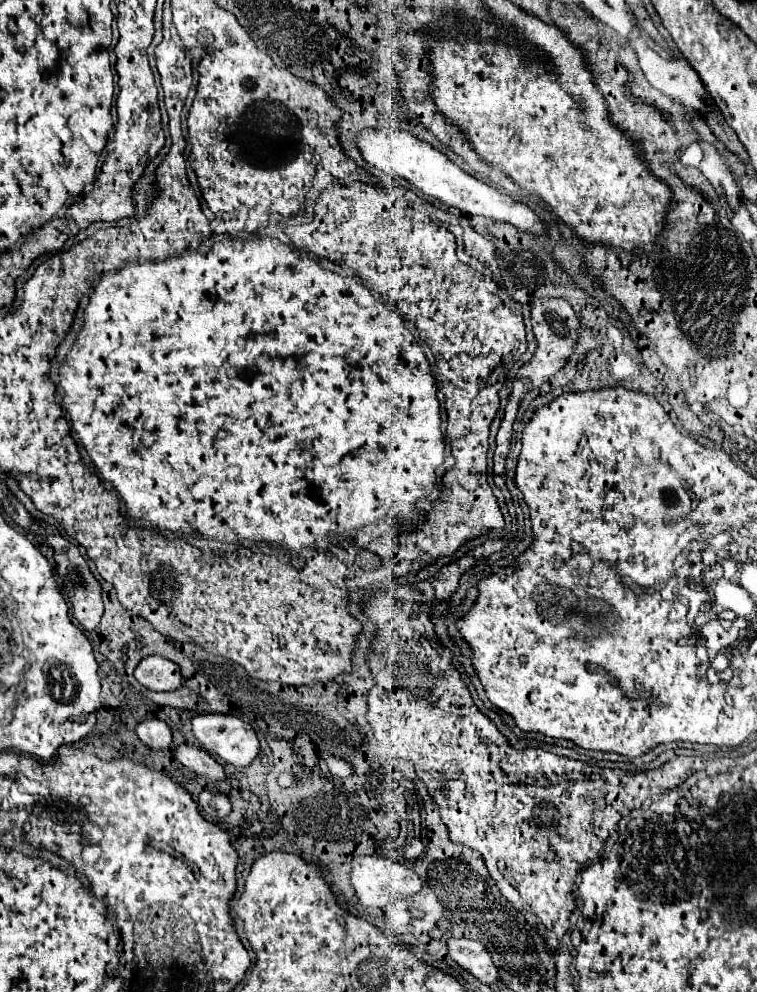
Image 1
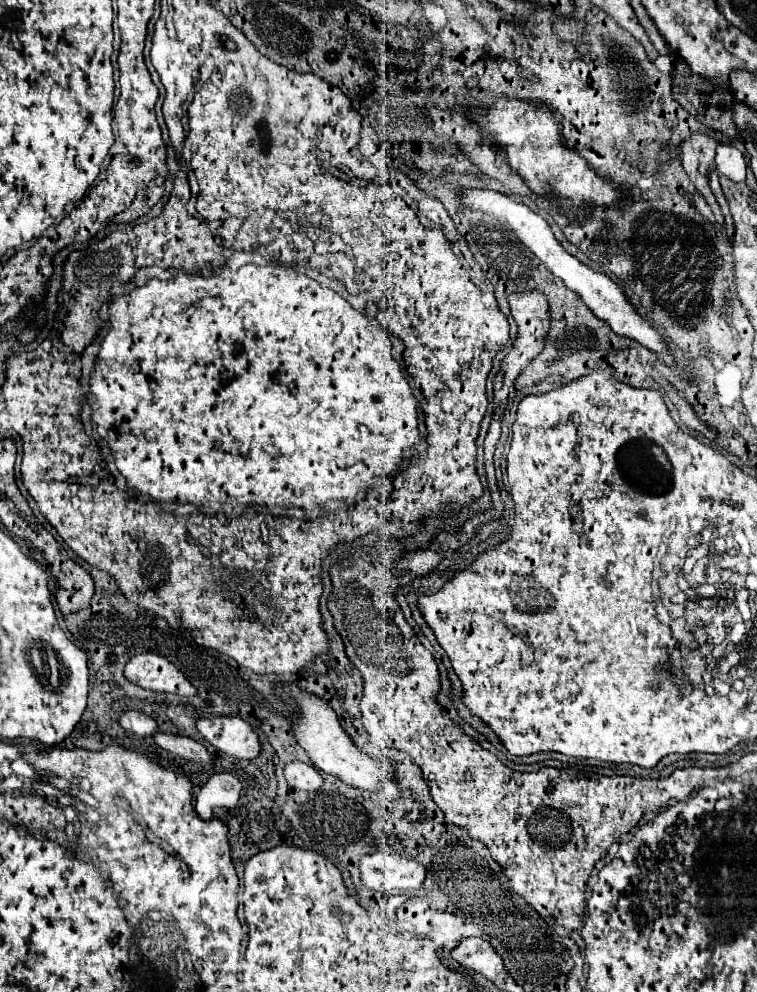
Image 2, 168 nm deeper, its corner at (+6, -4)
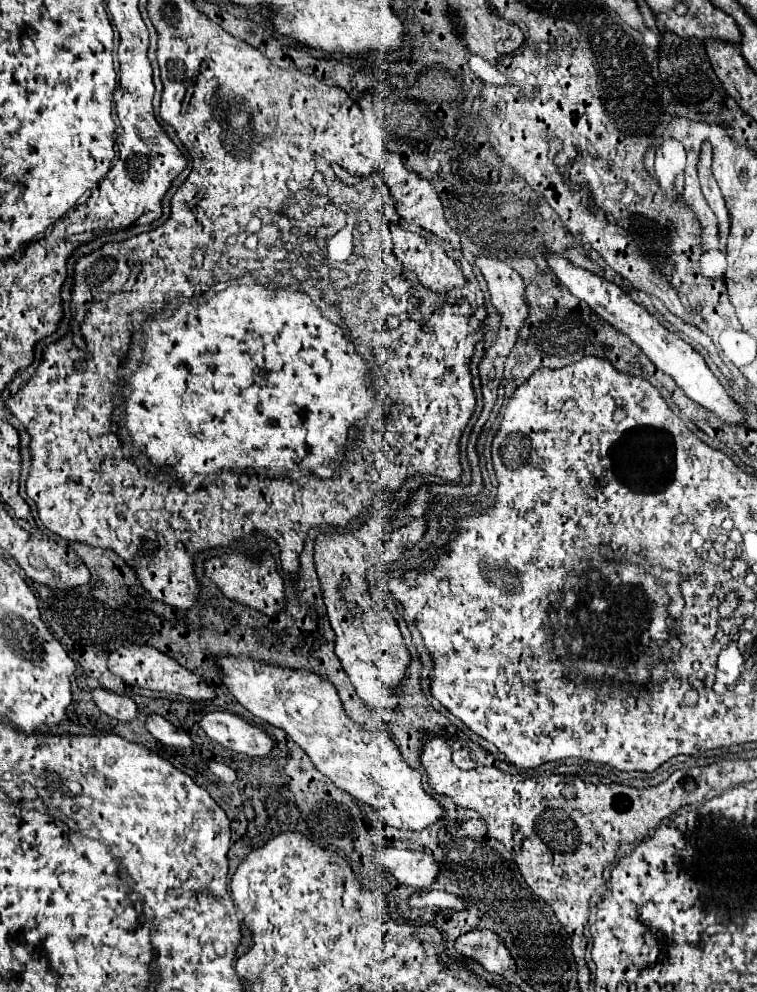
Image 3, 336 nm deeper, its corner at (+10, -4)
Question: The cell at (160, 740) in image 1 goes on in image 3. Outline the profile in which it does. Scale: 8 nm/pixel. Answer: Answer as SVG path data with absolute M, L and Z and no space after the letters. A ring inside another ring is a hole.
M96 687L92 691L92 697L94 697L98 709L102 713L106 713L108 717L112 717L112 719L134 721L138 717L138 707L130 697L124 697L124 695L118 695L118 693L110 693L110 691L102 689L102 687Z

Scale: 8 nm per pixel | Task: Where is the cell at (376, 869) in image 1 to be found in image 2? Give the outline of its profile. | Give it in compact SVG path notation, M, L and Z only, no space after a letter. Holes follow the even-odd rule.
M386 851L364 855L360 859L360 871L364 887L380 893L420 889L426 877L422 863Z

